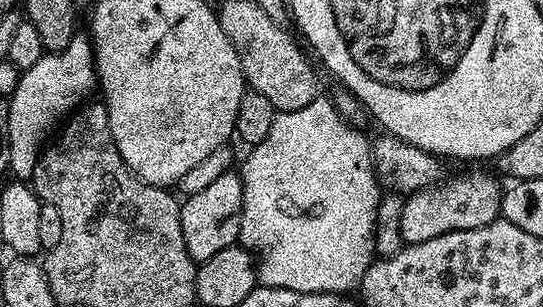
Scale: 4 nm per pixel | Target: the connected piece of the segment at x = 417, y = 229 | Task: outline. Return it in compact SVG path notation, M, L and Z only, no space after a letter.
M465 172L462 176L442 179L429 188L421 188L404 197L401 205L401 238L405 244L428 242L439 234L455 230L475 230L501 216L503 184L485 172Z

